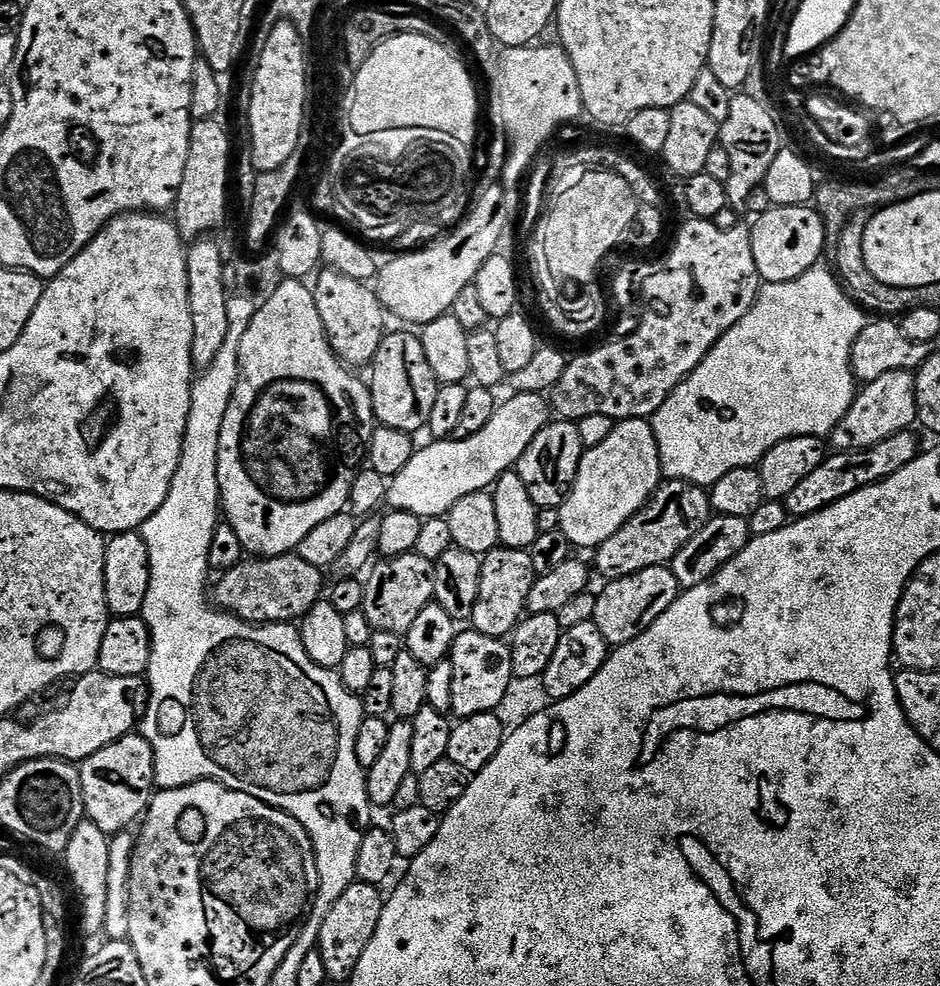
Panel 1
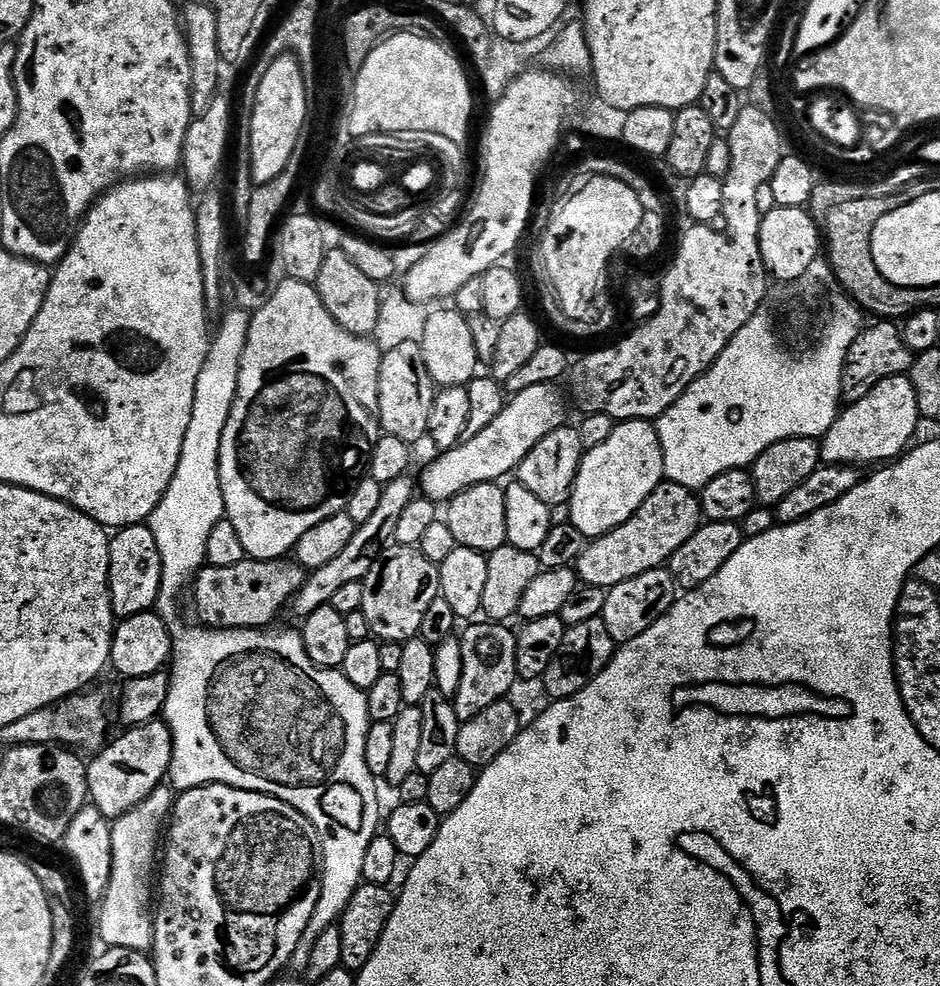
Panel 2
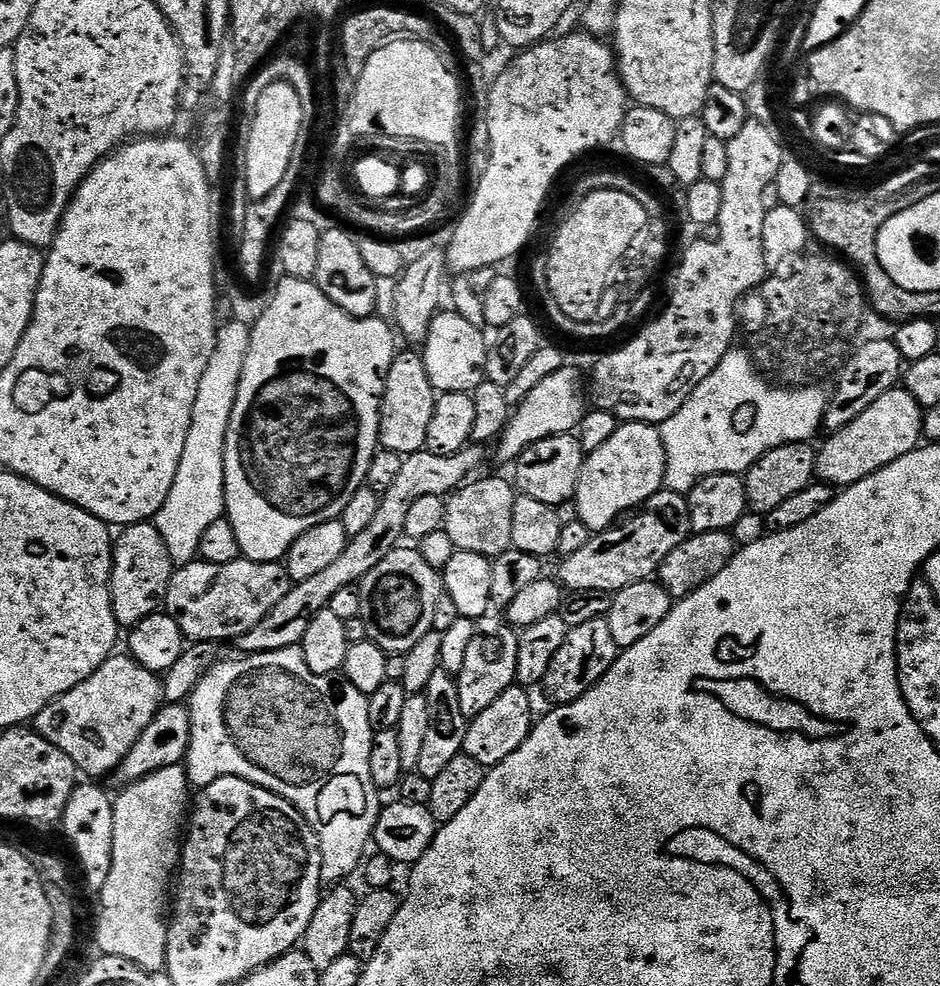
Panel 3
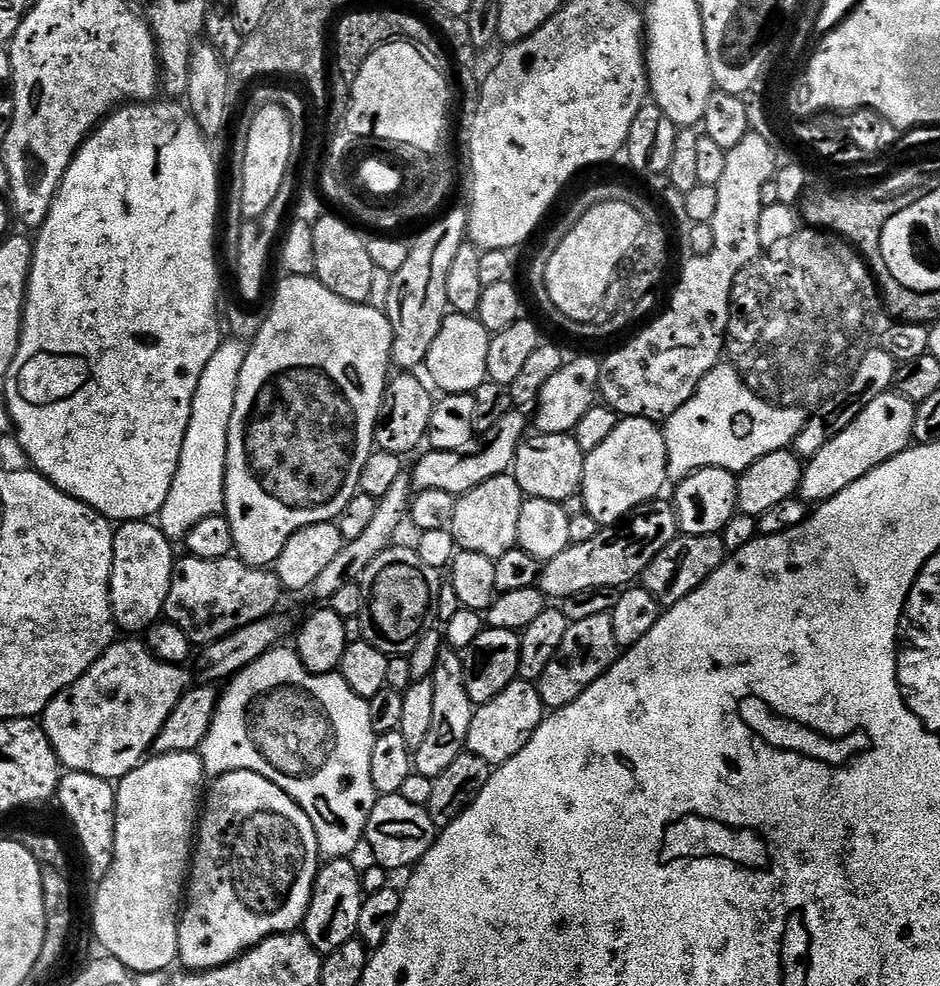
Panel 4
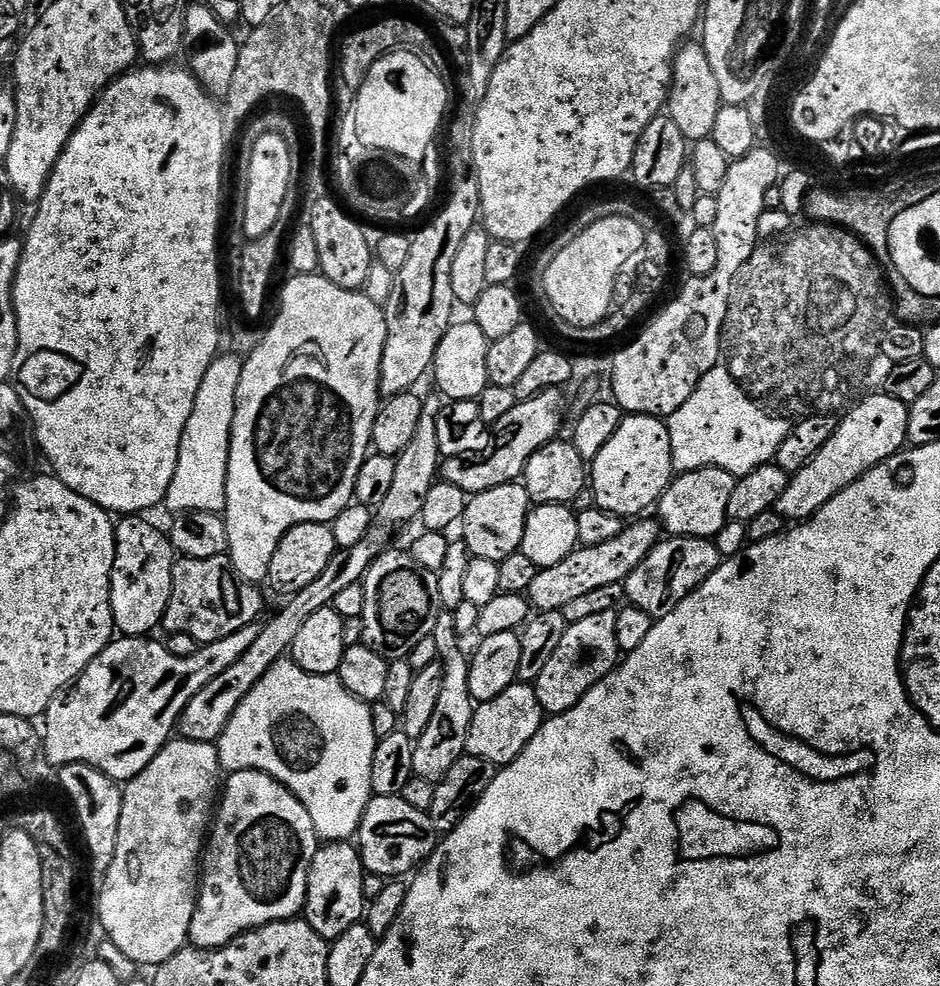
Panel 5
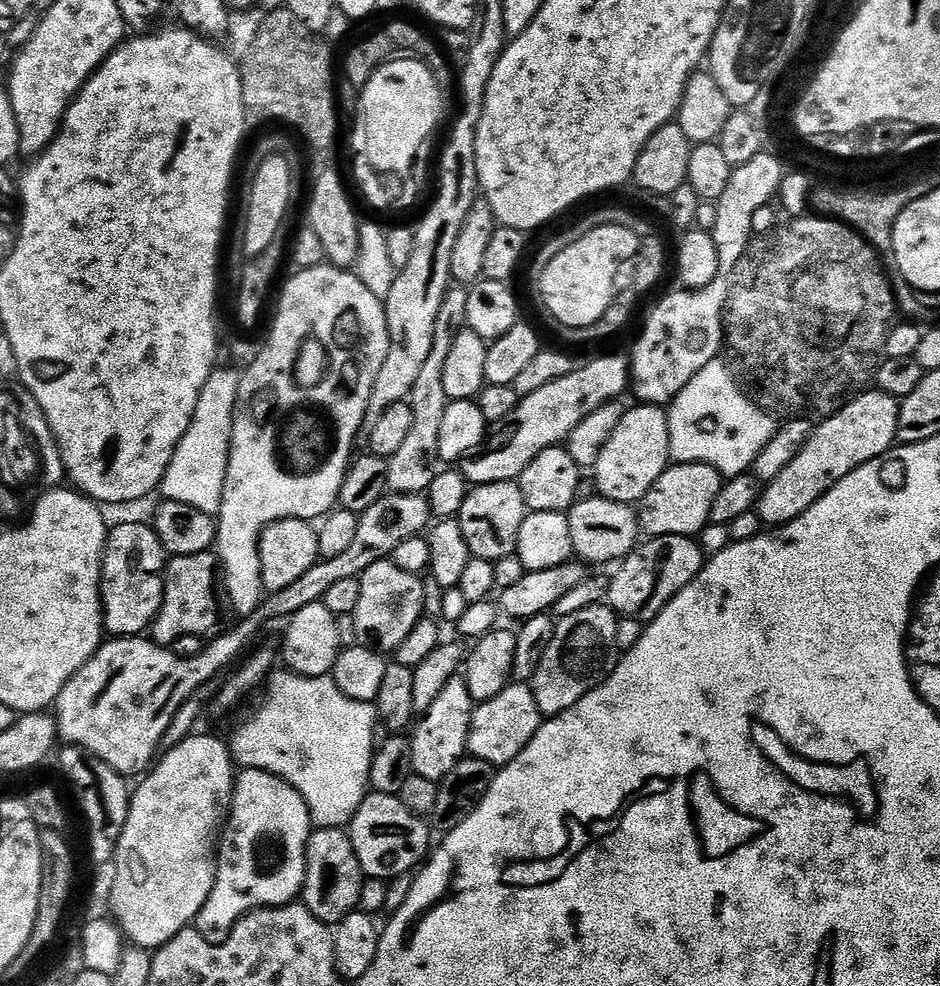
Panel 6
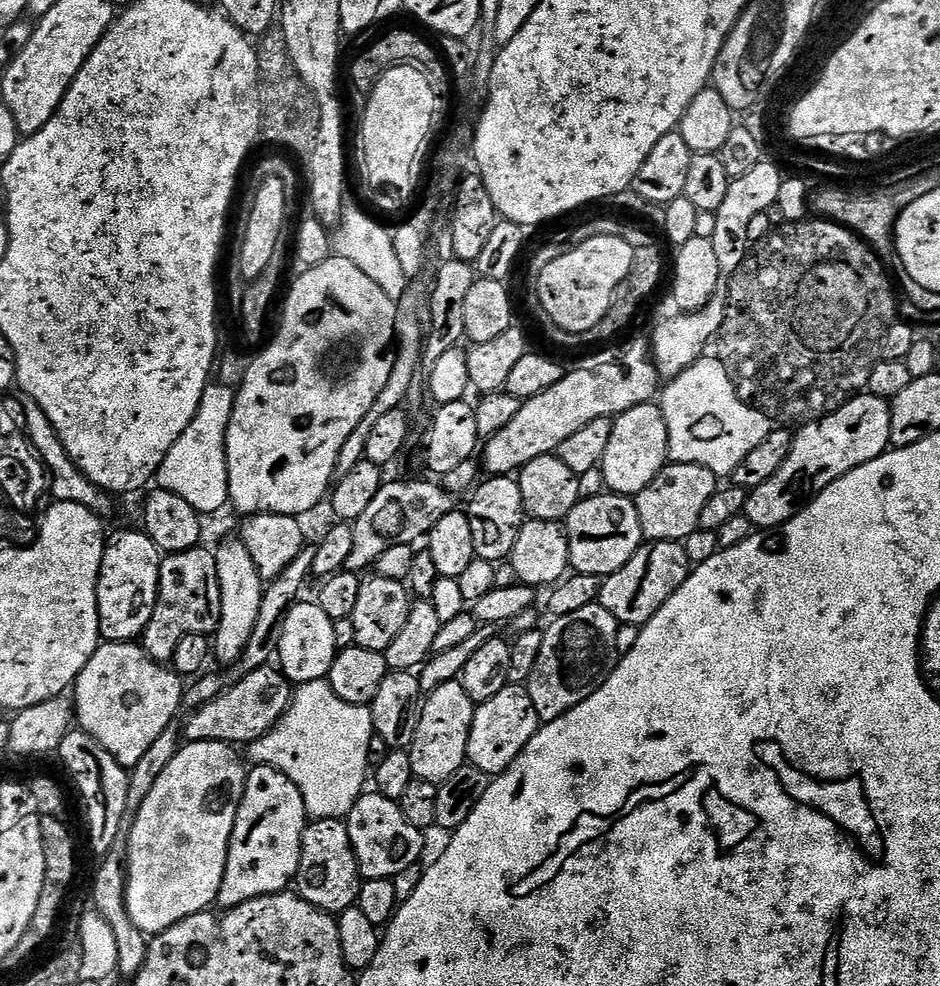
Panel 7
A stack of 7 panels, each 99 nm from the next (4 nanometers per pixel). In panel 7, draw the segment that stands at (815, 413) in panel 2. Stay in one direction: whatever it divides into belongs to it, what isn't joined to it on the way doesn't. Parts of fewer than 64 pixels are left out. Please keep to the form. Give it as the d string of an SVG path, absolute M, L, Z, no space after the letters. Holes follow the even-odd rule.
M712 354L701 356L694 366L667 381L658 403L666 418L669 461L706 466L717 478L731 477L738 462L762 443L762 438L774 427L773 421L757 408L751 408L738 398L724 363Z

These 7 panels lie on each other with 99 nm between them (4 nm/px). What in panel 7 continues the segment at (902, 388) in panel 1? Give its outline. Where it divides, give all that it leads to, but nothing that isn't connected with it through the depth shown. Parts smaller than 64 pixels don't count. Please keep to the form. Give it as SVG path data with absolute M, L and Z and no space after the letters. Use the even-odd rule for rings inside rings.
M857 394L847 400L836 412L823 416L814 424L805 424L793 435L792 449L782 462L782 470L770 478L770 482L762 482L762 486L748 492L748 501L744 504L743 515L747 516L753 529L780 530L787 520L792 520L804 509L804 505L811 504L812 499L822 490L826 490L838 478L842 478L850 470L878 458L889 451L892 439L890 438L890 414L892 413L889 401L870 396Z

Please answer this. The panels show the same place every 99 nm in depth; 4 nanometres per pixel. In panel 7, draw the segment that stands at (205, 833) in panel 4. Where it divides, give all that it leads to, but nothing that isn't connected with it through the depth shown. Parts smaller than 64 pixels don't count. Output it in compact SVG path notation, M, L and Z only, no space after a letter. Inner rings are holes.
M265 764L255 765L246 778L242 802L238 806L238 818L234 822L226 870L218 897L219 907L227 910L242 902L250 902L254 898L285 891L295 881L296 871L300 869L300 847L305 827L304 799L295 782L286 778L286 774L282 774L276 768Z

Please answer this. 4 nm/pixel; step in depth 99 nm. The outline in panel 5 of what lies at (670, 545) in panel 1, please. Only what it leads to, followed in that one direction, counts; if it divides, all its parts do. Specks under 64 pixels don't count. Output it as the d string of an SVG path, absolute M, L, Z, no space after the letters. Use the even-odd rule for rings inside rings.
M640 518L629 523L632 524L629 528L628 525L621 527L620 533L606 542L577 547L576 551L571 552L566 558L562 558L562 562L558 562L558 566L539 569L534 582L530 582L526 593L529 605L536 612L558 612L564 609L566 602L574 602L574 598L578 598L582 594L590 594L590 590L598 590L602 586L610 586L611 584L623 585L625 578L634 570L634 566L638 566L638 562L642 562L642 558L646 558L646 554L650 554L650 550L654 550L654 546L659 544L662 539L659 519L644 519L648 518Z

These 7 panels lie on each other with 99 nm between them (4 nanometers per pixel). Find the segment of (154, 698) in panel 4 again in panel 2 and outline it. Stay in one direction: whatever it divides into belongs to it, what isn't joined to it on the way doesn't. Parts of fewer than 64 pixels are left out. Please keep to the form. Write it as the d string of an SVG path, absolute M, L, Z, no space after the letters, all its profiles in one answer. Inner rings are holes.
M85 690L75 696L52 704L49 708L34 710L34 714L26 714L26 718L18 718L10 729L11 743L18 744L54 744L69 750L92 748L99 750L109 743L108 736L108 700L100 692Z

